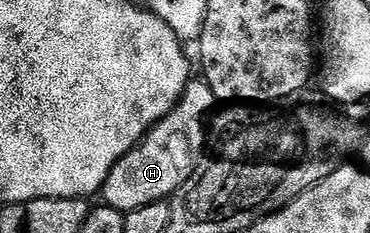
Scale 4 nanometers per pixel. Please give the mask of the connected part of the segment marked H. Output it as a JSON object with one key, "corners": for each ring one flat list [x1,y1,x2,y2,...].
{"corners":[[190,81,175,109,153,126,142,138,140,146,127,152,127,156,123,156,119,164,115,164,103,187,104,205,128,212,147,204,172,199,178,191,188,186,206,153,207,131,218,106,217,97,206,82]]}

